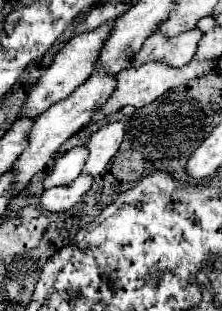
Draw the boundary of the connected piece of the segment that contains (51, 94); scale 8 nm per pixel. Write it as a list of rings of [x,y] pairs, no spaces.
[[[114,20],[104,22],[102,26],[98,26],[98,28],[90,30],[90,32],[80,32],[78,36],[70,38],[70,42],[54,58],[54,62],[50,64],[50,68],[46,68],[46,72],[38,78],[38,82],[28,92],[28,100],[22,106],[20,116],[40,116],[46,108],[50,108],[58,100],[70,96],[96,70],[96,64],[100,60],[100,50],[104,46],[104,42],[110,38],[112,28],[114,28]]]

